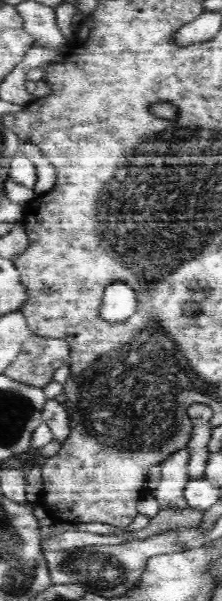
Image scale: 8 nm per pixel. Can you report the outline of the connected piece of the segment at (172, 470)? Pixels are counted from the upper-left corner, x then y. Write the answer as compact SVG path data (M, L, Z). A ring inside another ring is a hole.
M188 448L178 450L160 465L161 482L151 491L160 509L191 510L184 497L186 483L189 480L188 464L191 451Z

